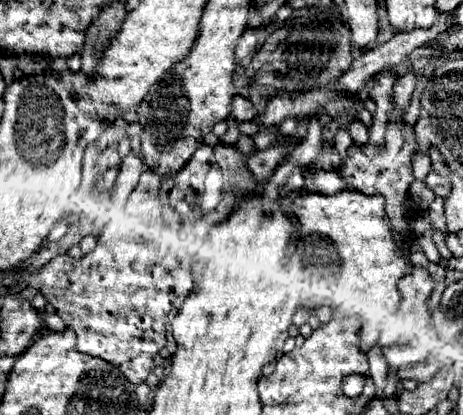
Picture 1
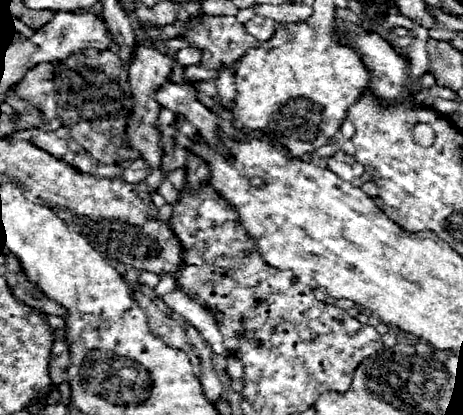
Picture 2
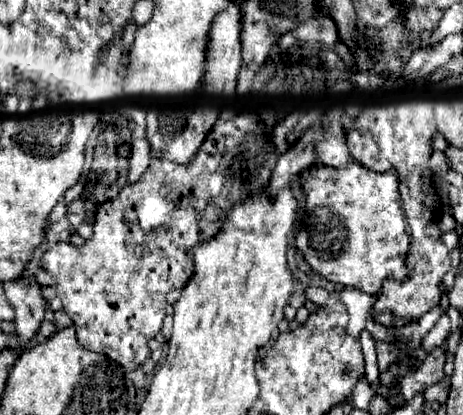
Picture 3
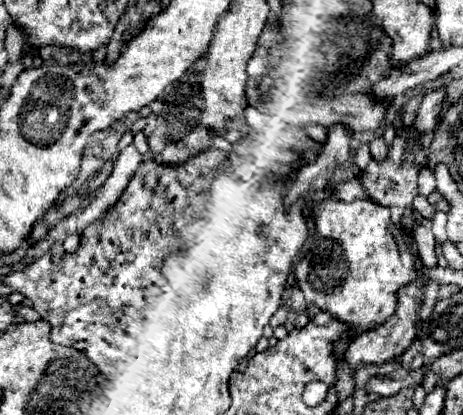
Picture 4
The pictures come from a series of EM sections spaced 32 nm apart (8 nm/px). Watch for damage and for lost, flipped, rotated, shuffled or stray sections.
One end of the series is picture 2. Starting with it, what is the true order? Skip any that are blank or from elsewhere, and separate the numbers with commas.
2, 4, 1, 3

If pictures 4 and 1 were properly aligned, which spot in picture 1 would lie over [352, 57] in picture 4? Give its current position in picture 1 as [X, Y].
[324, 44]

